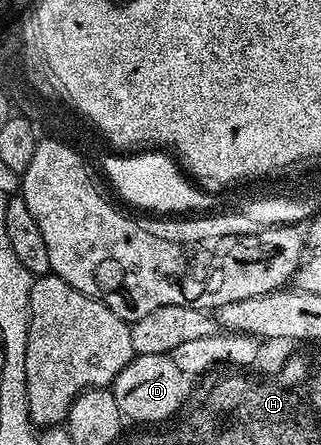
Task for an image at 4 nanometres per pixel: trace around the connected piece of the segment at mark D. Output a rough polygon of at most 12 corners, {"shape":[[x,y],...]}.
{"shape":[[135,355],[112,390],[127,420],[187,406],[191,376],[169,355]]}

